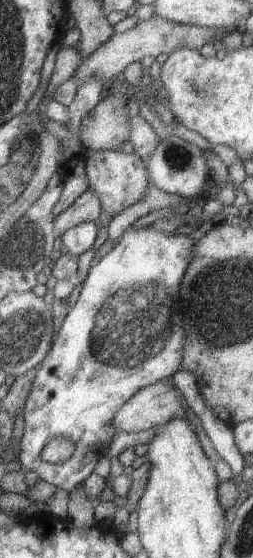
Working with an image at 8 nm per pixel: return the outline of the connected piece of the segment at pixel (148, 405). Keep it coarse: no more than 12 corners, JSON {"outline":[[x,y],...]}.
{"outline":[[169,380],[138,390],[110,420],[136,433],[187,419],[188,406]]}

